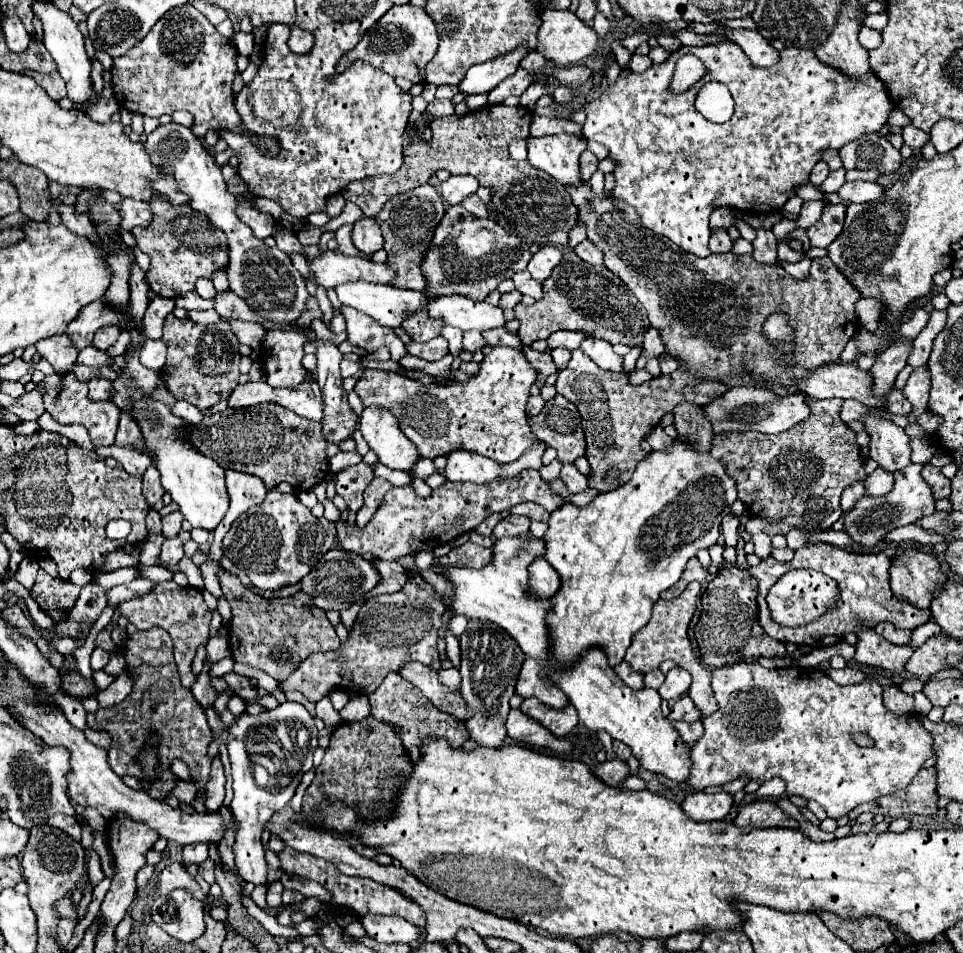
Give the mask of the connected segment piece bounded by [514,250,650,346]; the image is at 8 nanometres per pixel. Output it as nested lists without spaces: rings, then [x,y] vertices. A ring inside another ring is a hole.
[[[568,250],[562,262],[552,270],[552,276],[542,282],[544,296],[532,306],[518,304],[514,308],[516,318],[520,320],[518,336],[524,346],[530,346],[534,340],[548,338],[558,330],[576,330],[594,338],[602,338],[610,344],[642,344],[642,334],[646,334],[650,322],[644,314],[644,308],[628,286],[612,274],[606,266],[588,266],[572,250]]]

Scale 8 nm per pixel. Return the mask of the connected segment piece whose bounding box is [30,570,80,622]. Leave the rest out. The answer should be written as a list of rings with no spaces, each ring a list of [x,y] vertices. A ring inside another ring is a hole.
[[[38,570],[36,584],[32,586],[30,594],[40,604],[42,610],[50,612],[54,622],[62,622],[60,608],[62,608],[62,604],[65,604],[68,606],[63,610],[71,610],[78,598],[78,590],[80,588],[72,586],[68,580],[60,582],[60,578],[52,578],[52,576],[44,574],[44,570]]]

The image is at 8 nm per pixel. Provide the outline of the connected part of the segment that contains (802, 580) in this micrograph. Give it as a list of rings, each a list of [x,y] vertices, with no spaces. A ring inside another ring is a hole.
[[[788,570],[770,588],[766,602],[770,608],[770,616],[776,624],[796,628],[812,624],[816,622],[816,618],[824,616],[824,612],[832,610],[836,598],[838,598],[838,582],[834,582],[826,574],[820,574],[816,570]]]

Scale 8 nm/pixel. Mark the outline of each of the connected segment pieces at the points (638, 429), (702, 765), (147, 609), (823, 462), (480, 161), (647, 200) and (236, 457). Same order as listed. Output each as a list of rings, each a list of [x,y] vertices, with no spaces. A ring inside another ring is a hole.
[[[574,350],[570,362],[558,374],[556,390],[560,396],[572,400],[582,416],[588,442],[586,458],[592,466],[588,486],[596,488],[598,492],[610,492],[626,484],[632,478],[636,464],[648,456],[640,442],[656,428],[664,414],[670,414],[674,406],[684,400],[706,406],[716,396],[722,396],[726,388],[720,386],[720,382],[694,382],[682,368],[634,386],[630,384],[626,372],[600,370],[582,350]]]
[[[736,662],[732,666],[712,670],[712,692],[714,692],[714,698],[718,702],[718,710],[716,710],[716,714],[710,714],[708,718],[702,720],[704,734],[700,736],[700,740],[696,740],[696,746],[692,746],[692,774],[690,774],[688,784],[694,786],[696,790],[704,790],[706,786],[724,786],[736,778],[748,778],[752,782],[766,782],[766,780],[772,780],[778,776],[786,782],[786,794],[788,796],[796,794],[802,798],[816,800],[826,810],[828,818],[838,820],[838,818],[846,816],[852,808],[856,808],[858,804],[864,804],[864,802],[870,802],[874,798],[902,790],[904,786],[908,786],[912,782],[912,778],[918,774],[922,764],[934,756],[932,736],[924,730],[922,722],[918,720],[918,714],[894,714],[894,712],[890,712],[882,702],[882,686],[876,680],[864,680],[860,684],[840,686],[828,674],[818,672],[818,670],[786,670],[786,668],[766,670],[758,662],[756,664],[754,662]],[[854,732],[866,732],[868,738],[874,740],[874,746],[868,746],[868,748],[858,746],[852,740]]]
[[[174,580],[158,582],[154,584],[152,592],[130,598],[124,604],[120,604],[116,610],[124,614],[140,630],[148,630],[152,626],[162,626],[164,630],[168,630],[174,640],[174,658],[184,688],[190,688],[196,682],[196,676],[192,674],[192,660],[196,656],[196,648],[208,642],[210,638],[210,618],[212,618],[200,590],[192,586],[178,586]]]
[[[808,398],[808,404],[812,406],[810,418],[806,418],[804,422],[798,422],[796,426],[792,426],[782,434],[728,432],[728,434],[714,436],[710,454],[718,458],[728,470],[728,476],[736,480],[738,498],[748,506],[748,512],[752,516],[762,516],[772,520],[784,518],[782,524],[772,526],[774,532],[766,532],[768,536],[786,534],[790,528],[806,528],[810,532],[832,528],[832,524],[842,516],[842,510],[840,510],[842,492],[854,482],[866,480],[864,464],[860,458],[860,446],[856,442],[856,432],[848,428],[846,422],[842,422],[840,418],[842,402],[844,400],[840,398],[832,398],[832,400]]]
[[[492,104],[492,106],[484,106],[484,110],[478,112],[470,112],[466,116],[456,118],[454,114],[450,118],[436,118],[432,122],[432,142],[424,142],[424,140],[414,140],[410,146],[404,148],[404,162],[400,170],[396,174],[380,174],[380,176],[370,176],[364,180],[354,180],[352,184],[348,184],[342,192],[342,196],[350,202],[354,202],[356,206],[362,208],[362,212],[366,216],[376,216],[378,210],[396,194],[400,192],[408,192],[412,188],[418,188],[422,184],[426,184],[432,176],[440,168],[450,170],[450,174],[470,174],[474,176],[480,186],[486,186],[492,190],[492,204],[496,208],[498,214],[504,216],[504,220],[510,226],[510,232],[516,234],[518,238],[524,238],[528,244],[538,244],[538,246],[556,246],[566,250],[568,248],[568,232],[574,228],[576,220],[578,220],[578,210],[572,204],[572,198],[568,194],[568,190],[564,186],[560,186],[552,176],[544,174],[542,170],[536,170],[528,160],[512,160],[508,154],[508,146],[512,140],[516,138],[526,138],[528,136],[528,128],[532,124],[532,114],[528,108],[524,106],[500,106],[500,104]]]
[[[724,42],[702,48],[682,46],[666,62],[654,64],[642,74],[624,70],[614,86],[608,86],[596,102],[586,104],[588,120],[584,124],[584,138],[602,144],[608,150],[608,158],[614,160],[616,186],[612,196],[616,200],[630,204],[642,224],[652,232],[670,238],[690,254],[708,256],[708,218],[712,210],[728,206],[742,212],[754,208],[780,212],[796,194],[796,188],[810,182],[810,170],[820,160],[822,150],[840,148],[860,134],[880,130],[892,110],[894,104],[886,94],[886,86],[874,74],[868,74],[862,84],[856,84],[838,70],[824,66],[812,50],[800,48],[780,52],[780,62],[772,68],[756,68],[740,46]],[[684,54],[698,56],[708,72],[686,92],[674,94],[670,82],[674,78],[674,66]],[[710,80],[724,82],[734,96],[734,116],[724,124],[706,120],[694,106],[700,86]]]
[[[274,402],[206,414],[198,426],[192,426],[190,440],[202,454],[214,458],[220,466],[262,478],[268,490],[276,488],[280,482],[288,482],[296,490],[312,490],[330,472],[326,456],[328,442],[320,432],[320,422],[302,418]]]

